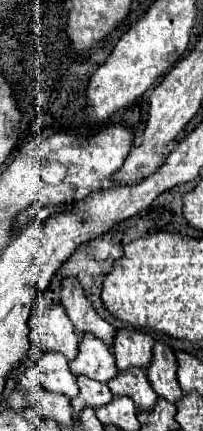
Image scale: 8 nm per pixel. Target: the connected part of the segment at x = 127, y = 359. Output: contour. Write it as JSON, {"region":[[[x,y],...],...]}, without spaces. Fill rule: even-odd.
{"region":[[[121,327],[115,333],[115,341],[111,345],[111,353],[115,355],[115,363],[119,371],[141,367],[147,369],[151,363],[151,351],[153,351],[153,335],[143,333],[145,329],[135,327]]]}

